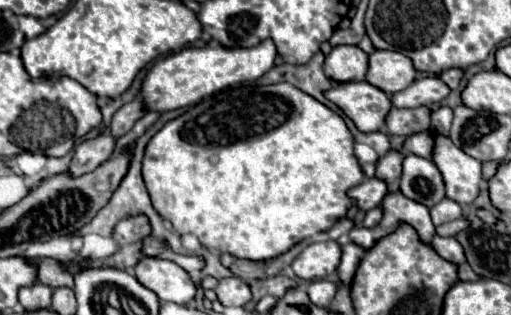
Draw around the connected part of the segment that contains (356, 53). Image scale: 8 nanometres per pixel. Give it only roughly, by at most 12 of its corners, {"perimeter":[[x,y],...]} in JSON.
{"perimeter":[[336,46],[324,72],[336,82],[364,80],[368,54]]}

